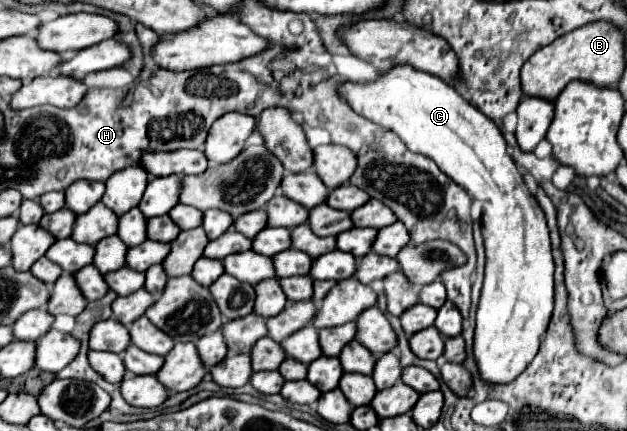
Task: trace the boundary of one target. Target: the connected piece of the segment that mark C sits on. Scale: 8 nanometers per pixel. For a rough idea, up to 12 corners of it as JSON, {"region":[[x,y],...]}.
{"region":[[408,64],[338,96],[482,202],[474,360],[514,382],[554,306],[546,218],[498,126]]}

